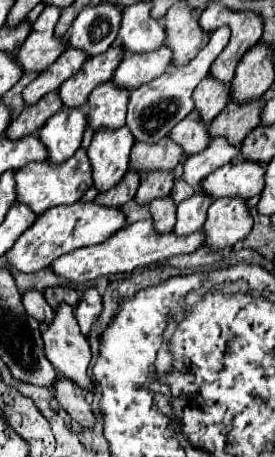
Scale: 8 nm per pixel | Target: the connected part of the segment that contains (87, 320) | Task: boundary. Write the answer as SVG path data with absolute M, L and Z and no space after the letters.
M90 286L84 290L84 294L76 306L76 320L78 320L84 336L88 336L88 332L100 312L102 312L102 298L100 298L98 290L94 286Z

